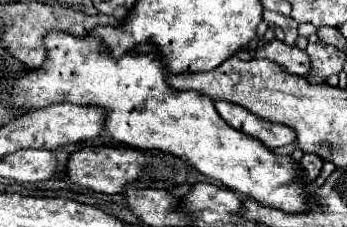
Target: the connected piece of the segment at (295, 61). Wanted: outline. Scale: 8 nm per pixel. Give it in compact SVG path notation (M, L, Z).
M274 40L264 52L262 58L276 62L280 68L284 68L288 74L296 74L296 76L306 76L310 70L310 60L306 56L304 50L296 48L296 46L288 46L280 40Z

